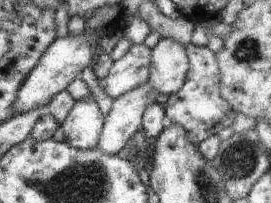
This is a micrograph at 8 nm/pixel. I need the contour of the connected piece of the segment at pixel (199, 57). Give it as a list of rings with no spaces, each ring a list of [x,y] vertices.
[[[190,42],[184,46],[188,61],[183,85],[177,92],[169,95],[165,100],[164,110],[167,121],[185,129],[189,140],[197,146],[209,136],[217,135],[220,130],[231,127],[236,114],[229,109],[228,103],[218,94],[218,67],[213,52],[206,47],[195,47]]]

